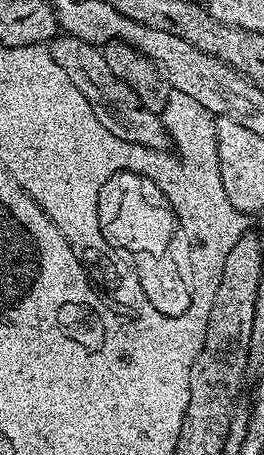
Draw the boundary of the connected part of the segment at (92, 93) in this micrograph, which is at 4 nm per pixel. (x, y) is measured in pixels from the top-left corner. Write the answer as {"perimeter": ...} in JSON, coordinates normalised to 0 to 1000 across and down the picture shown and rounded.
{"perimeter":[[[220,75],[201,81],[182,99],[193,127],[208,127],[216,154],[235,156],[254,171],[269,171],[277,193],[311,193],[307,211],[326,220],[333,244],[390,268],[405,286],[436,303],[481,312],[492,321],[523,325],[640,325],[648,316],[648,290],[625,284],[614,257],[591,246],[557,242],[527,215],[511,215],[511,198],[481,189],[481,180],[451,180],[436,163],[420,163],[420,145],[405,145],[405,127],[394,112],[367,97],[333,97],[280,79]]]}

